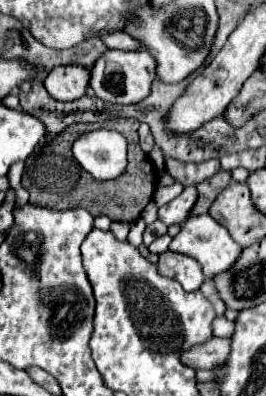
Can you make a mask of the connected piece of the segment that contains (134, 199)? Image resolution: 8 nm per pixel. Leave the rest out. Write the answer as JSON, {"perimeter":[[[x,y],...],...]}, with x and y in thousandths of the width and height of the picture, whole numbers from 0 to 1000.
{"perimeter":[[[271,316],[248,321],[188,366],[158,371],[150,386],[113,391],[98,402],[98,427],[83,442],[83,472],[113,487],[113,513],[135,523],[173,528],[286,528],[308,523],[338,533],[353,548],[398,543],[421,558],[466,558],[504,563],[526,553],[541,523],[564,513],[579,482],[586,482],[586,427],[564,407],[564,396],[526,376],[519,351],[504,331],[459,326],[459,336],[481,346],[481,422],[474,437],[414,452],[414,457],[368,457],[346,442],[331,442],[278,402],[271,391],[271,361],[293,351],[293,341],[338,331],[346,316]]]}

